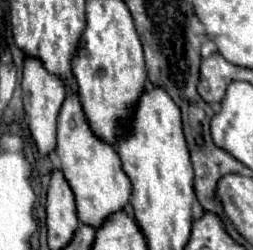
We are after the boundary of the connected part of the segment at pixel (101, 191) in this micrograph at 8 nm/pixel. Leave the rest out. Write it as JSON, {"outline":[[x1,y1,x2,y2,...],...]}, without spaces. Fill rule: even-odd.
{"outline":[[73,93,65,97,65,103,59,111,57,155,61,159,61,171,69,187,73,189,77,215,83,225,93,225,93,229,99,229,105,223,105,217,111,217,113,213,125,209,131,197,131,181,121,169,121,159,117,151,109,143,97,139,89,129,81,103]]}

